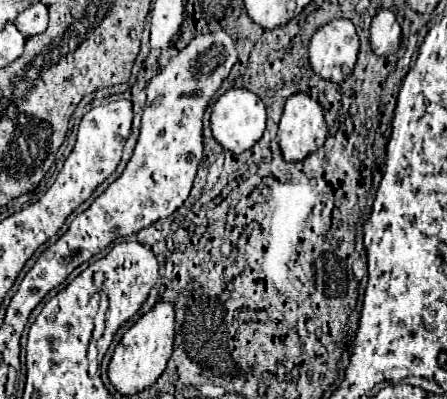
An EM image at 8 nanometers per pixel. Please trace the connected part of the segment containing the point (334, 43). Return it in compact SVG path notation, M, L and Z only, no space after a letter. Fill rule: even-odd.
M338 18L322 28L310 40L310 64L314 72L330 82L342 82L354 68L358 56L358 34L350 20Z

